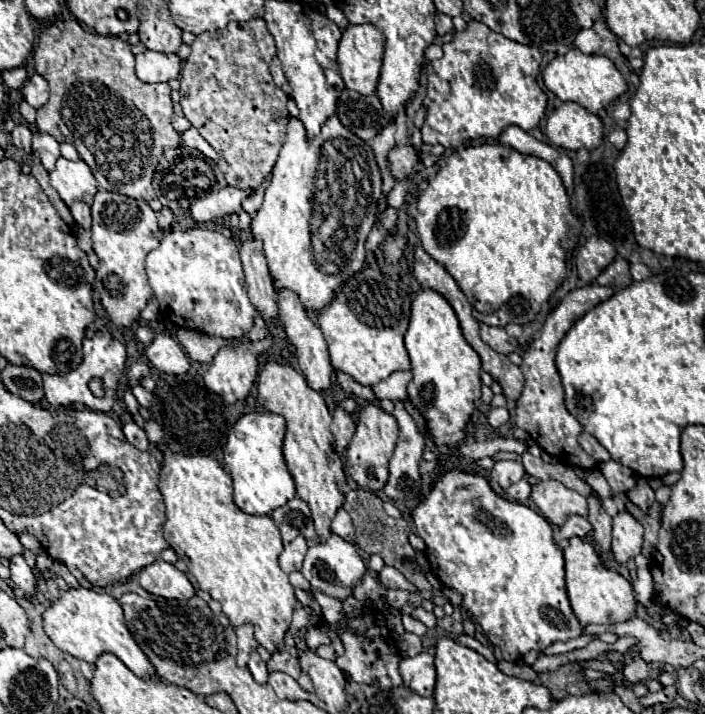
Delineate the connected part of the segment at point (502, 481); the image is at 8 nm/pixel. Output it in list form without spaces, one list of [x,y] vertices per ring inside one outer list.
[[[496,461],[490,475],[492,479],[502,487],[510,487],[512,483],[518,483],[524,477],[524,467],[518,461]]]

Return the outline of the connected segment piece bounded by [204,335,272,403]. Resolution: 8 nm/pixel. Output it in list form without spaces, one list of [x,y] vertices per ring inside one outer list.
[[[272,335],[256,343],[238,343],[234,347],[220,349],[204,375],[208,391],[220,395],[226,403],[246,399],[256,379],[258,355],[270,345]]]

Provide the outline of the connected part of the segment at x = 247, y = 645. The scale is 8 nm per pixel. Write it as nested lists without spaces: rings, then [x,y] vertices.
[[[242,625],[236,627],[236,637],[238,637],[238,665],[246,667],[250,653],[258,647],[254,635],[252,635],[252,625]]]

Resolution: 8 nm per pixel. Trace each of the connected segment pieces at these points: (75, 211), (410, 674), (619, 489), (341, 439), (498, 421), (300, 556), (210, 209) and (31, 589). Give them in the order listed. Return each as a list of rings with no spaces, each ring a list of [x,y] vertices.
[[[76,201],[76,203],[70,207],[70,211],[72,211],[74,221],[76,221],[80,227],[84,227],[84,229],[90,231],[90,225],[92,225],[90,205],[86,205],[86,203],[82,203],[82,201]]]
[[[418,653],[400,661],[400,673],[404,685],[422,697],[430,697],[436,685],[434,657],[430,653]]]
[[[612,459],[610,461],[600,461],[596,467],[600,469],[600,473],[606,477],[608,485],[616,493],[626,493],[636,485],[636,475],[630,469],[626,469],[624,465],[620,465]]]
[[[336,401],[334,423],[332,423],[332,435],[334,435],[334,449],[336,449],[338,453],[342,453],[342,451],[348,447],[348,443],[350,443],[354,431],[356,431],[356,425],[354,425],[352,415],[350,415],[348,411],[344,411],[344,409],[340,407],[340,403]]]
[[[506,407],[492,409],[490,415],[488,415],[488,423],[490,423],[494,429],[500,427],[500,425],[504,425],[504,423],[508,423],[508,419],[510,419],[510,415],[508,415],[508,409],[506,409]]]
[[[296,537],[292,543],[288,543],[280,555],[280,567],[284,573],[292,573],[292,571],[300,571],[302,569],[302,561],[306,555],[308,543],[304,537]]]
[[[226,187],[222,191],[210,193],[208,197],[196,199],[190,205],[190,215],[194,221],[210,221],[214,217],[224,217],[230,213],[238,213],[242,209],[242,201],[252,195],[252,189],[234,189]]]
[[[14,555],[10,559],[10,571],[12,571],[12,581],[24,591],[24,595],[32,597],[36,593],[38,579],[36,579],[32,567],[26,565],[26,561],[24,561],[22,555]]]

